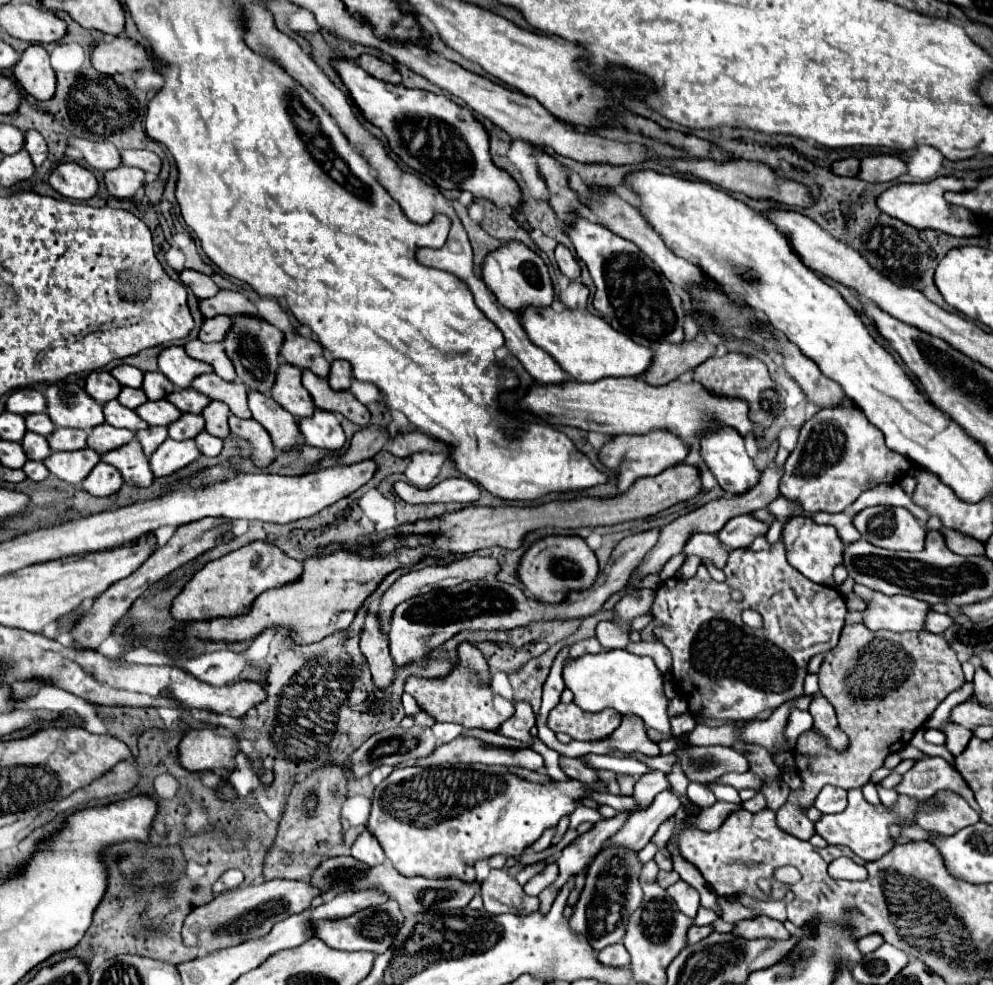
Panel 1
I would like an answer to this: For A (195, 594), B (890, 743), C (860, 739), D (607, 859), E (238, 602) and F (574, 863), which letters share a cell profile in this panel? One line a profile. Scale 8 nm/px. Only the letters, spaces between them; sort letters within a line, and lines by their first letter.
A E
B C
D
F

